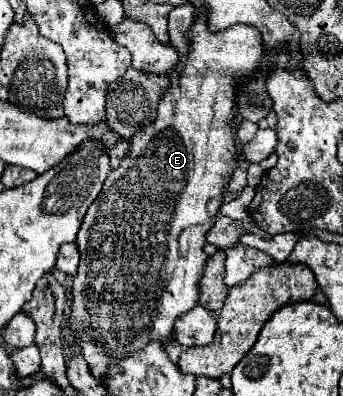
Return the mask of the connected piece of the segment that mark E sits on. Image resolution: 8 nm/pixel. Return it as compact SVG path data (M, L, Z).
M196 16L194 24L192 24L192 32L190 36L190 54L188 56L180 56L180 64L176 66L176 70L172 70L172 88L170 92L164 94L160 108L158 108L158 118L154 124L150 124L148 128L142 128L142 132L136 132L130 138L130 148L126 150L126 156L122 158L120 166L116 170L112 170L104 182L104 188L100 192L100 196L96 198L96 204L92 204L92 208L88 208L84 222L80 226L76 244L80 248L82 254L82 262L78 268L78 274L74 276L72 282L72 326L78 330L80 334L80 350L84 360L88 362L92 374L102 380L104 372L108 370L108 364L112 364L112 358L126 358L128 354L144 348L148 342L158 340L158 342L166 342L172 338L172 330L174 330L174 322L186 314L188 310L192 310L198 304L198 296L200 296L200 276L204 272L204 264L208 260L208 256L204 254L202 246L206 244L206 232L212 228L214 218L222 206L222 198L224 198L224 188L232 176L232 172L236 170L236 146L234 146L234 138L232 138L232 122L234 122L234 114L236 114L236 98L234 98L234 90L236 84L240 82L240 76L248 76L250 72L254 72L262 58L264 58L264 46L262 46L262 38L260 32L256 28L238 24L238 26L230 26L228 30L222 32L210 32L208 24L204 20L204 16Z

